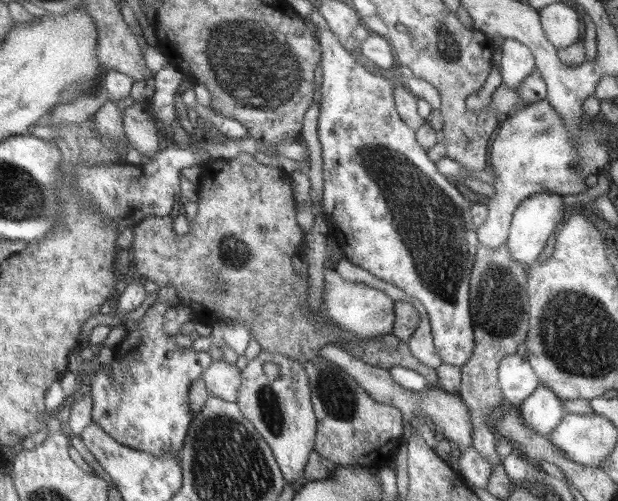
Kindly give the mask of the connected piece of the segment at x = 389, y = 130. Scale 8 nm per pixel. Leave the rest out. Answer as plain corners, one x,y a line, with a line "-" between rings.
317,27
316,32
323,70
318,137
322,146
325,188
321,198
327,234
338,244
347,260
423,304
442,363
462,367
475,352
475,326
469,293
471,267
481,245
477,240
478,228
473,224
469,202
459,194
449,178
437,170
435,160
417,142
413,128
401,120
395,105
397,86
404,86
418,100
429,102
433,110
441,106
441,92
414,76
389,80
373,74
357,63
331,31

